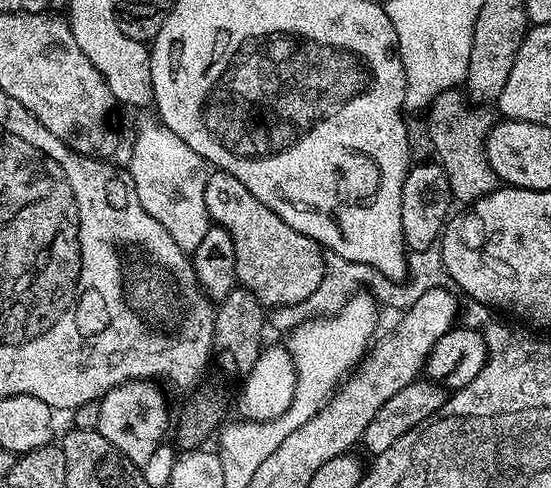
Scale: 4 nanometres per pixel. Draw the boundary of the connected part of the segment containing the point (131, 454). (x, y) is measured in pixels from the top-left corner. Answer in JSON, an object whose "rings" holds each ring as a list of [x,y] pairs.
{"rings":[[[152,380],[123,382],[99,399],[101,411],[96,431],[106,436],[106,440],[110,440],[110,444],[114,444],[114,448],[118,448],[118,452],[137,468],[147,467],[150,456],[158,452],[168,430],[168,402],[156,386],[159,385]]]}

